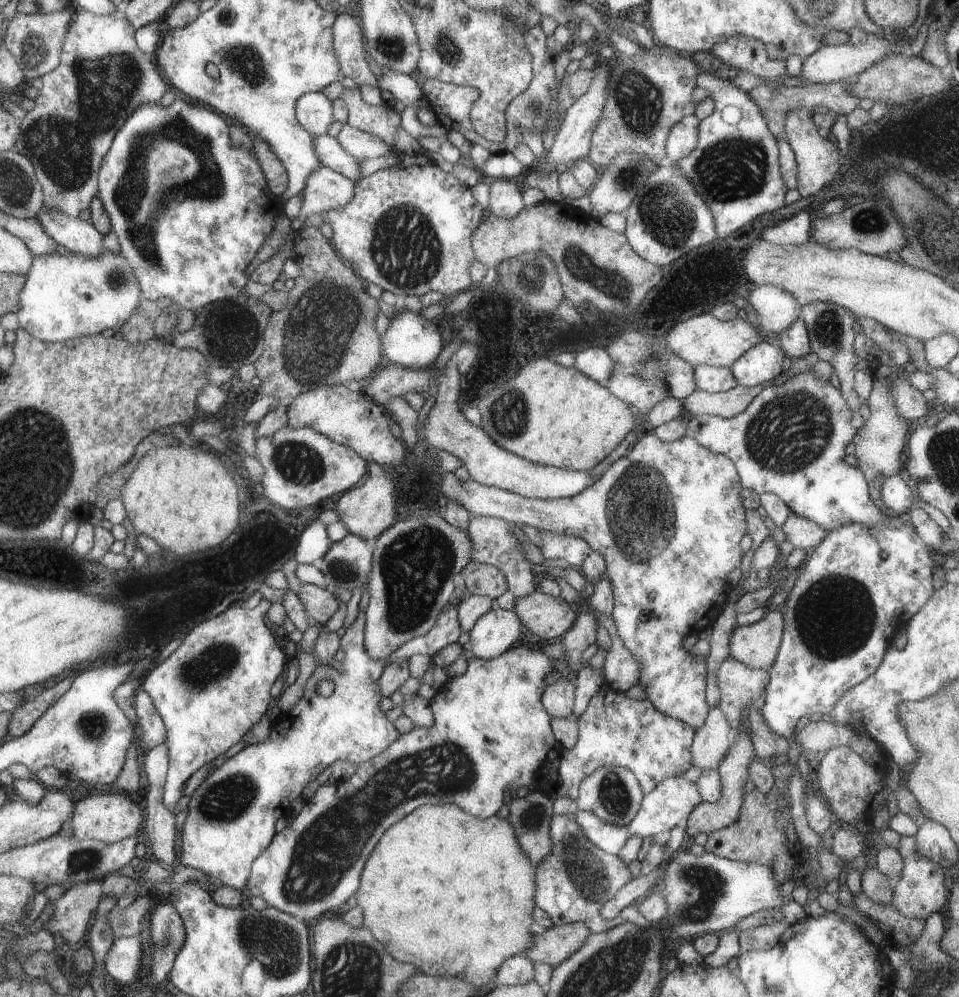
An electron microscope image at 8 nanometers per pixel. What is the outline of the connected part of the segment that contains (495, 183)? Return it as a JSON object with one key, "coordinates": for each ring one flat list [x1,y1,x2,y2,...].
{"coordinates":[[496,179,491,181,488,211,498,218,514,218,525,204,515,180]]}

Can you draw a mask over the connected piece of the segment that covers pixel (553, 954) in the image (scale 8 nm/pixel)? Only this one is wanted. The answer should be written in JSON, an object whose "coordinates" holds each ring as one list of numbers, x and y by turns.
{"coordinates":[[582,923,553,925,544,932,534,932,532,948,528,948,525,955,533,964,548,964,554,968,585,945,590,934,588,926]]}

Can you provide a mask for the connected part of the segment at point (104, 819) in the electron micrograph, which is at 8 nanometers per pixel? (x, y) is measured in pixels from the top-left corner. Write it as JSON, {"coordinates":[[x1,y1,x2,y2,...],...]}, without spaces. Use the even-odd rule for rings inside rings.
{"coordinates":[[89,791,76,806,69,832,82,840,92,838,92,840,106,842,106,844,115,844,132,837,132,834,140,830,140,822,142,822,140,808,134,801,120,794,93,794,92,791]]}

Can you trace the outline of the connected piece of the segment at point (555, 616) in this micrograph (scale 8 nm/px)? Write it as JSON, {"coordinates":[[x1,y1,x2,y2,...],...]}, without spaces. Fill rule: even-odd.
{"coordinates":[[542,591,516,599,514,612,532,634,542,638,542,642,560,640,576,620,576,612,568,606,568,602,562,598,552,598]]}

